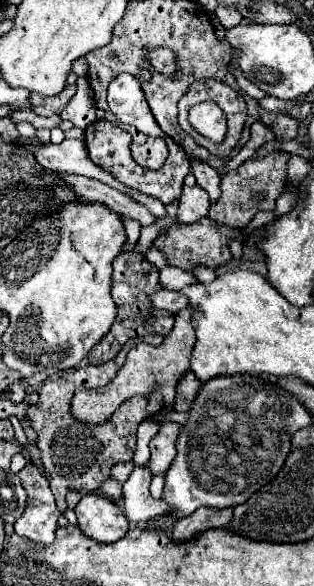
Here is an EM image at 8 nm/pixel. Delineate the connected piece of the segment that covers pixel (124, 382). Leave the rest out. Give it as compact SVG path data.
M189 307L179 311L175 315L175 325L171 329L171 333L165 337L165 341L159 347L147 345L147 343L137 343L129 353L127 353L127 361L121 367L121 371L117 373L117 377L107 385L105 391L79 391L73 397L71 403L71 411L87 423L103 423L111 417L111 413L125 403L127 399L131 399L133 395L149 395L153 391L161 391L165 397L165 407L171 409L173 401L175 401L175 389L177 383L183 379L183 375L189 371L189 363L191 363L191 351L195 347L195 329L189 321Z

